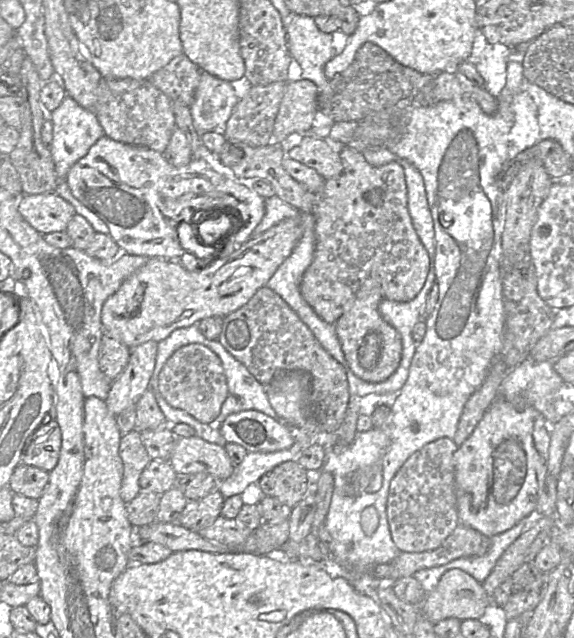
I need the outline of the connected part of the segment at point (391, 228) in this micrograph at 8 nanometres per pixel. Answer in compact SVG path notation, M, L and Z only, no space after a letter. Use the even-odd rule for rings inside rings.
M225 140L219 152L221 162L239 179L259 178L266 181L276 197L300 213L310 213L314 217L314 252L301 278L300 293L316 314L325 322L334 324L350 307L357 291L367 279L373 279L379 284L383 299L397 302L414 299L427 278L429 255L414 229L408 211L407 186L401 165L390 162L382 166L373 166L365 160L361 152L348 145L342 145L339 148L342 173L336 178L326 180L317 192L310 192L283 168L282 160L285 156L286 153L279 143L252 147L243 142L230 140Z

